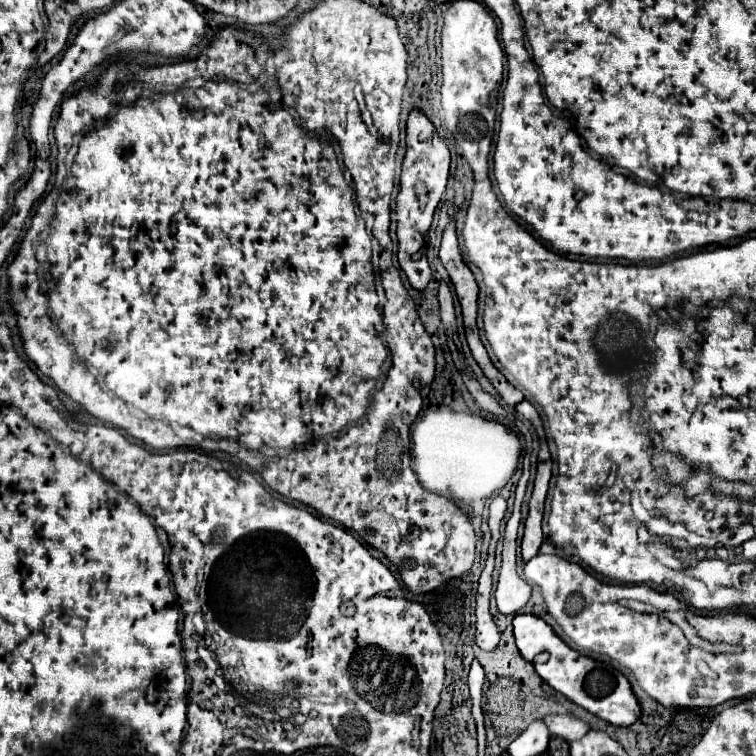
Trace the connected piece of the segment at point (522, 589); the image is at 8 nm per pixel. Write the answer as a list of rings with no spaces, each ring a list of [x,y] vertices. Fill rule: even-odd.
[[[527,472],[523,474],[523,478],[517,484],[515,490],[515,508],[511,518],[507,520],[505,526],[505,540],[503,540],[503,562],[501,562],[501,572],[499,572],[499,584],[495,590],[495,600],[497,600],[497,608],[501,614],[517,614],[531,596],[531,586],[519,578],[517,570],[515,570],[515,548],[517,548],[517,526],[521,520],[521,502],[525,496],[525,486],[527,486]]]

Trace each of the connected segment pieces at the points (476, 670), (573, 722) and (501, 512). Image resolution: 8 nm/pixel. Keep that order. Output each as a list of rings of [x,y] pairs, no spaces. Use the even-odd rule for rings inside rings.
[[[473,660],[469,670],[469,693],[473,700],[473,718],[477,722],[477,734],[485,734],[483,726],[483,684],[485,684],[485,670],[483,666]]]
[[[565,714],[565,716],[547,716],[543,722],[545,722],[545,726],[549,728],[549,732],[553,736],[559,736],[567,742],[575,742],[575,740],[583,738],[589,732],[587,722],[583,722],[579,718],[573,718],[569,714]]]
[[[497,496],[489,506],[489,528],[499,528],[503,516],[505,516],[505,500]]]

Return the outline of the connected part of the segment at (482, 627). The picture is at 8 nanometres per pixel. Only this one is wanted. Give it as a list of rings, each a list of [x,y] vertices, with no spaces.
[[[493,566],[483,568],[477,590],[477,646],[481,650],[495,650],[499,644],[499,630],[489,612],[489,596],[491,596],[491,572]]]

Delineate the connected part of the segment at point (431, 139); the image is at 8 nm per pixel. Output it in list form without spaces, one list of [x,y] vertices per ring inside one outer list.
[[[413,110],[407,118],[407,154],[401,172],[401,190],[397,194],[397,240],[399,240],[399,266],[407,274],[415,290],[425,290],[431,280],[431,268],[427,264],[427,230],[433,220],[433,212],[445,192],[449,178],[449,150],[437,136],[433,124],[419,112]]]

